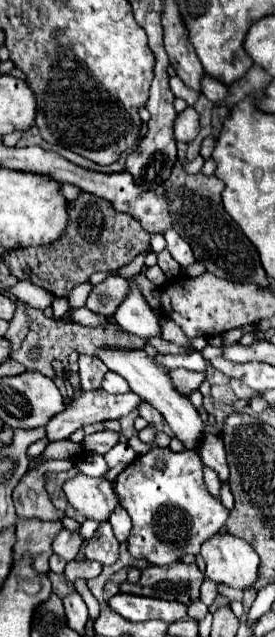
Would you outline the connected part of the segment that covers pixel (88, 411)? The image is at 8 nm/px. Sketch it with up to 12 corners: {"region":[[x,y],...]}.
{"region":[[81,392],[47,422],[47,440],[127,416],[141,396]]}

